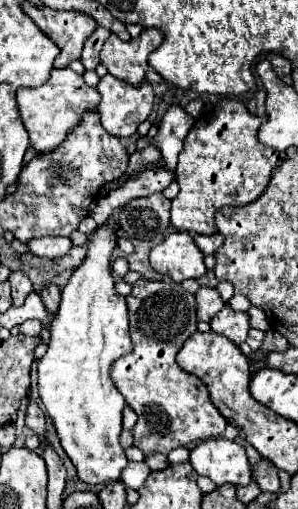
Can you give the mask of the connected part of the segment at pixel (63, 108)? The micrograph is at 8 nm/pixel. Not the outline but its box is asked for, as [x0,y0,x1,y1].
[17,68,101,154]

